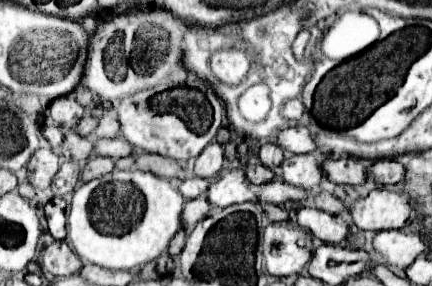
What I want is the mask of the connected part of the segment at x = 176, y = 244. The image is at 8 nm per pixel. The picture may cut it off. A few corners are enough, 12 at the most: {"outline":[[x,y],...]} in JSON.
{"outline":[[180,229],[170,242],[169,254],[180,254],[185,246],[185,230]]}

